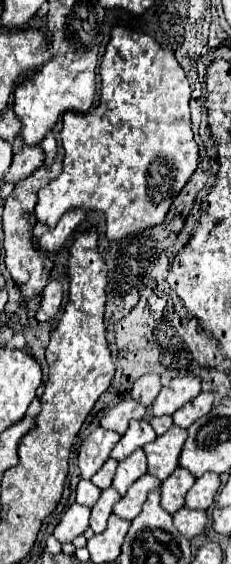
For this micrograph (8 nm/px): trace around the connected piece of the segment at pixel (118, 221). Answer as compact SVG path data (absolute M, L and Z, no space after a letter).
M116 25L110 31L110 41L100 63L100 75L102 91L98 107L90 109L88 113L66 111L64 115L64 127L60 133L62 147L66 151L64 169L54 181L38 191L36 217L52 229L60 215L64 215L68 209L80 207L102 211L108 225L106 237L120 239L128 233L162 223L174 197L196 171L198 145L190 127L190 85L184 69L170 49L162 49L160 43L150 35L134 33L124 25Z

